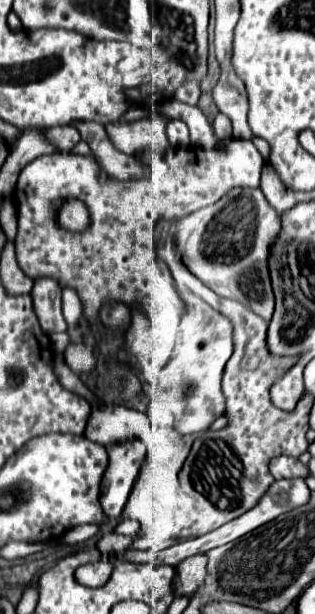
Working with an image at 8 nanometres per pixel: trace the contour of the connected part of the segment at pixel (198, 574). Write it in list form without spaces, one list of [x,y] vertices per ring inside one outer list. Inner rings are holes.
[[[196,554],[186,558],[176,566],[176,578],[172,582],[174,596],[188,596],[192,598],[200,586],[206,584],[208,570],[206,570],[206,556]]]

